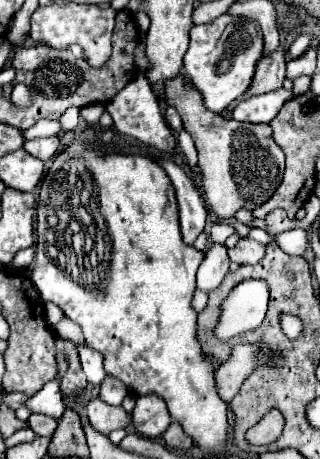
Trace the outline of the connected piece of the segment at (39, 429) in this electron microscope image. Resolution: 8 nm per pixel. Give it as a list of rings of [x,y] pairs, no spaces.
[[[32,414],[28,418],[28,426],[38,434],[38,436],[50,436],[56,428],[56,420],[50,416],[40,416],[40,414]]]

